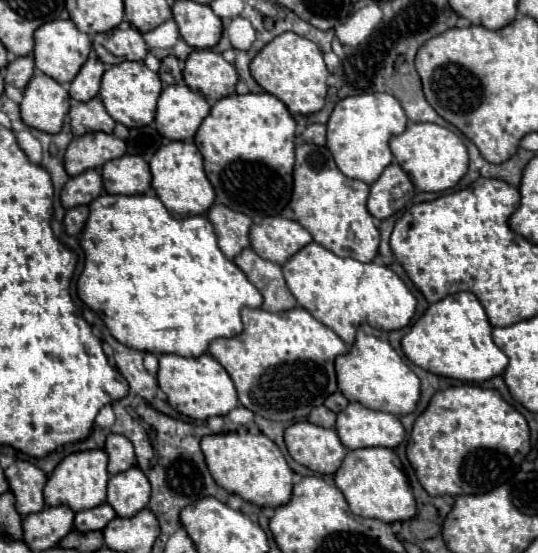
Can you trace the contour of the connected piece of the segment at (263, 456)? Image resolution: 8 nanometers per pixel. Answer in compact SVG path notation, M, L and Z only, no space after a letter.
M220 432L200 440L200 448L206 458L206 466L224 490L238 494L242 500L258 506L282 506L292 494L292 470L280 452L280 448L264 434L248 432Z

